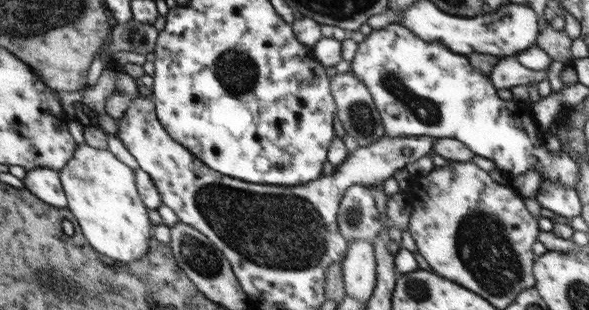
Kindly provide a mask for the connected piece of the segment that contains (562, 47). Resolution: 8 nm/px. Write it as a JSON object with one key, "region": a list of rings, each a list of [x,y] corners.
{"region":[[[557,22],[544,27],[541,33],[538,33],[535,45],[542,49],[551,60],[560,61],[566,65],[573,63],[573,58],[570,56],[571,41]]]}

